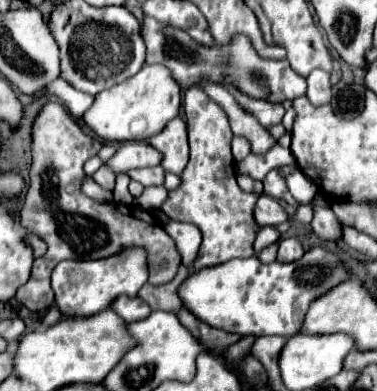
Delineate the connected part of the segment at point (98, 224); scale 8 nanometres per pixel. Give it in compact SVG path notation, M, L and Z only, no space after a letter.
M56 101L46 103L34 121L30 189L20 211L20 219L26 231L36 233L48 245L48 251L34 259L30 279L16 291L16 299L30 311L44 311L54 303L54 293L50 293L50 273L56 263L64 259L104 259L106 255L118 253L122 247L140 245L148 251L150 285L168 283L178 273L180 255L176 245L146 209L138 205L98 203L82 195L82 165L94 157L100 147L102 143L90 135L84 135L82 129L70 119L66 109Z

